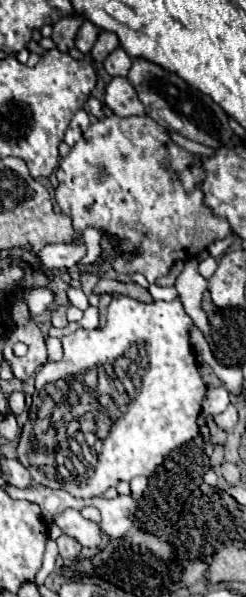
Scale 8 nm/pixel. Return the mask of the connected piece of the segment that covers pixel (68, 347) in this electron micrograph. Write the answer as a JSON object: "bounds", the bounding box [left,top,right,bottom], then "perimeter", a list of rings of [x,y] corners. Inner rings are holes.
{"bounds":[17,298,205,498],"perimeter":[[[113,298],[107,306],[107,324],[101,330],[75,330],[63,338],[63,358],[59,362],[47,362],[35,378],[35,390],[41,392],[47,386],[65,380],[75,374],[83,374],[91,368],[113,364],[125,356],[133,346],[141,348],[141,388],[137,396],[127,404],[127,412],[111,426],[109,436],[103,440],[97,464],[83,476],[75,476],[73,482],[59,480],[59,474],[49,474],[39,466],[33,466],[27,456],[27,448],[17,450],[17,458],[31,472],[35,484],[67,490],[77,498],[103,496],[107,488],[117,486],[119,480],[131,480],[135,476],[151,476],[165,456],[181,444],[193,440],[199,434],[197,416],[201,412],[201,400],[205,384],[201,380],[197,360],[189,344],[191,318],[185,314],[181,300],[143,304],[133,298]]]}

